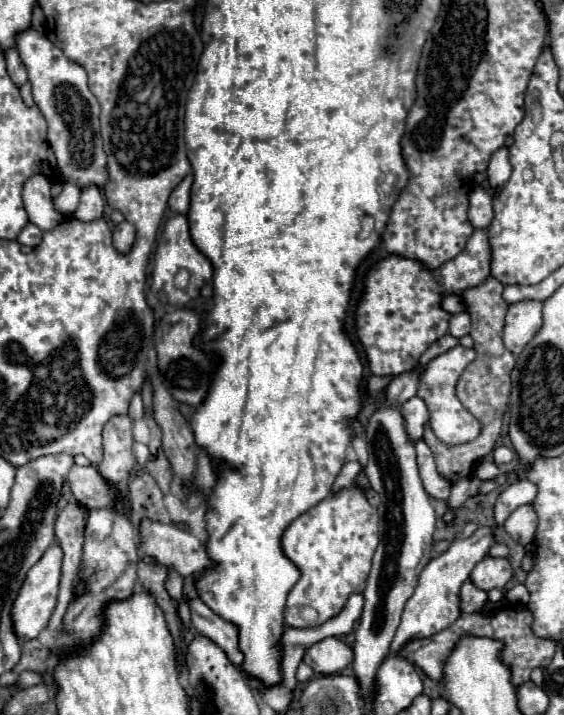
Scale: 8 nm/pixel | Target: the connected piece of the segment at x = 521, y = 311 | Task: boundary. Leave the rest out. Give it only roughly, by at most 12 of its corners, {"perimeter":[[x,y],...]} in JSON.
{"perimeter":[[541,303],[509,305],[503,343],[519,355],[541,327]]}

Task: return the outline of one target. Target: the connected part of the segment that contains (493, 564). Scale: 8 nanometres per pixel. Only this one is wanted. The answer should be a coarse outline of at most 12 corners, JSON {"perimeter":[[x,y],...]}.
{"perimeter":[[485,555],[471,571],[483,591],[503,589],[513,569],[505,557]]}

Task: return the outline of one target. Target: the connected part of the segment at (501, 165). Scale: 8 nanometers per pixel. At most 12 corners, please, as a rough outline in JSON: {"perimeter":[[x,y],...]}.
{"perimeter":[[505,147],[491,157],[487,175],[493,193],[511,177]]}

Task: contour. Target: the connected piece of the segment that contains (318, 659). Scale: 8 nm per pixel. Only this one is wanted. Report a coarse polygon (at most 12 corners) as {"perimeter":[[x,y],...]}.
{"perimeter":[[335,637],[313,643],[303,661],[315,673],[335,673],[353,651]]}

